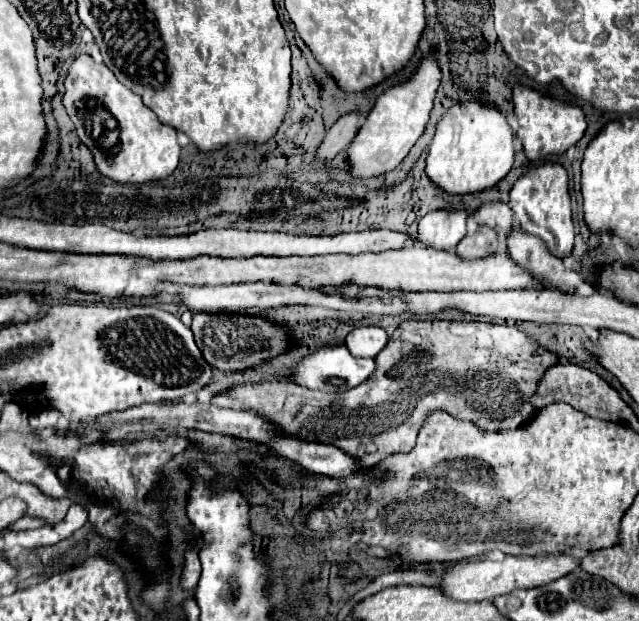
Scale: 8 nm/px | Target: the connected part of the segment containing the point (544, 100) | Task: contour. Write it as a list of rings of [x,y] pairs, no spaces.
[[[521,84],[513,88],[513,102],[515,102],[517,120],[519,120],[517,136],[521,138],[523,150],[529,160],[557,158],[567,148],[575,146],[585,134],[585,112],[571,102],[557,100],[549,94],[531,90],[529,86],[521,86]]]

